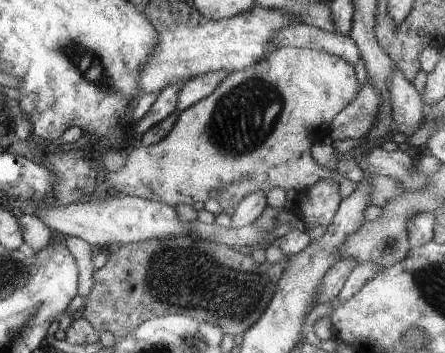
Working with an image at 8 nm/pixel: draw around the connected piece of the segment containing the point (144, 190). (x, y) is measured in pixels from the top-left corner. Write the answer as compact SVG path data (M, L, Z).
M276 48L274 52L270 52L249 68L230 71L226 79L223 79L223 82L209 96L191 105L188 109L182 110L170 133L162 141L148 147L142 144L138 149L134 148L134 151L126 151L125 166L120 171L103 173L101 183L103 183L105 190L114 187L114 189L126 193L127 196L138 196L148 201L173 207L178 204L192 206L193 203L200 203L200 201L205 203L208 200L216 200L223 207L223 211L228 207L235 208L247 195L254 192L267 194L273 187L282 187L286 191L290 191L290 189L299 191L312 187L317 181L324 178L334 178L335 175L335 171L320 167L314 161L311 156L312 144L328 133L330 122L351 101L356 99L358 92L359 85L354 66L350 65L344 58L340 59L325 51L311 50L310 48Z

